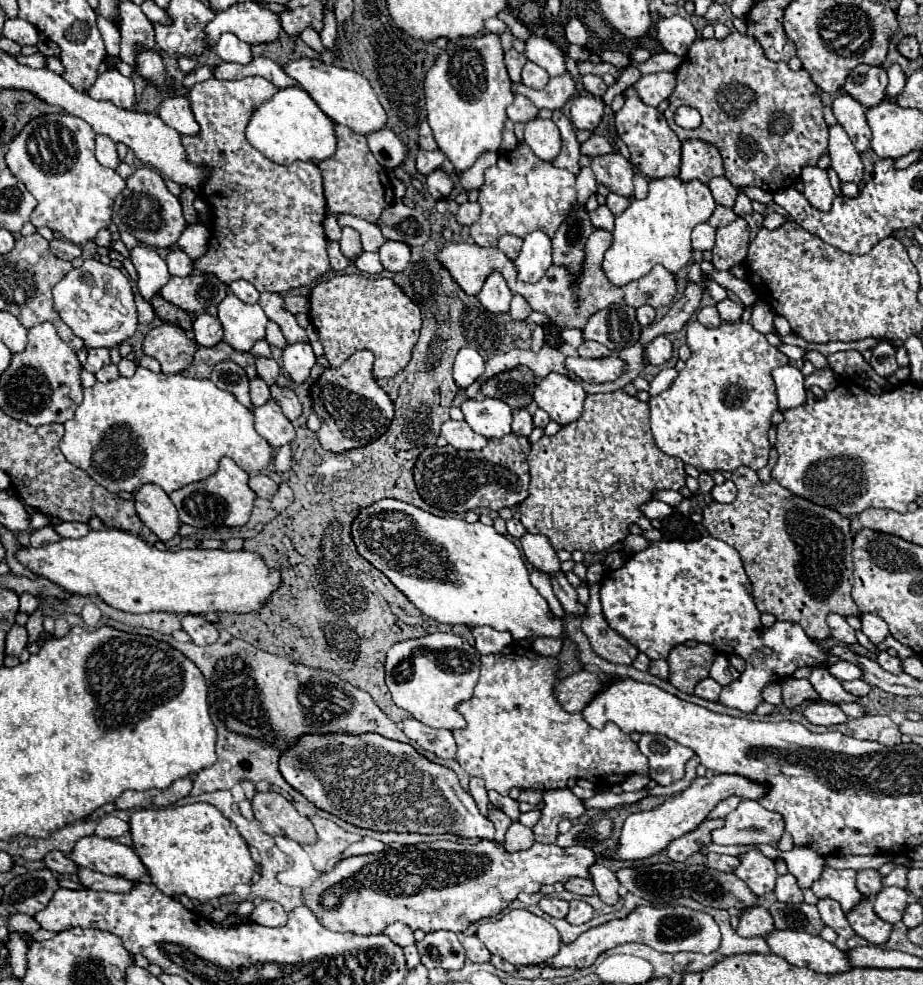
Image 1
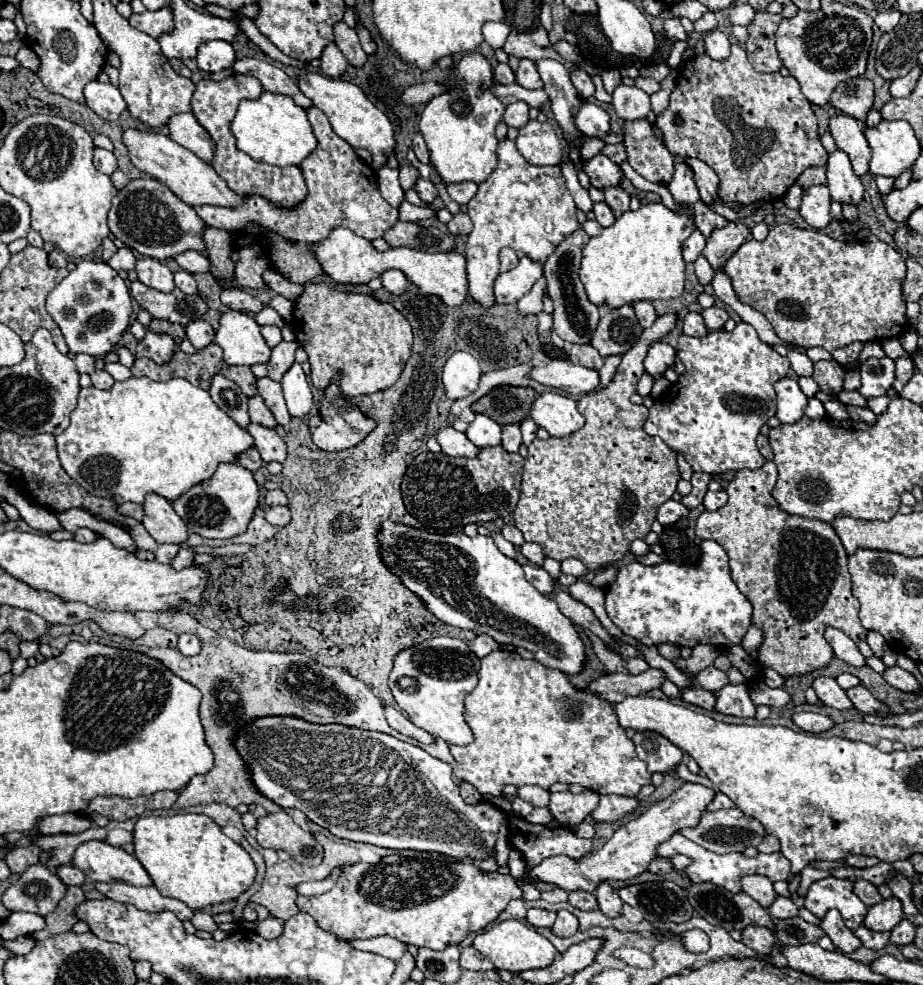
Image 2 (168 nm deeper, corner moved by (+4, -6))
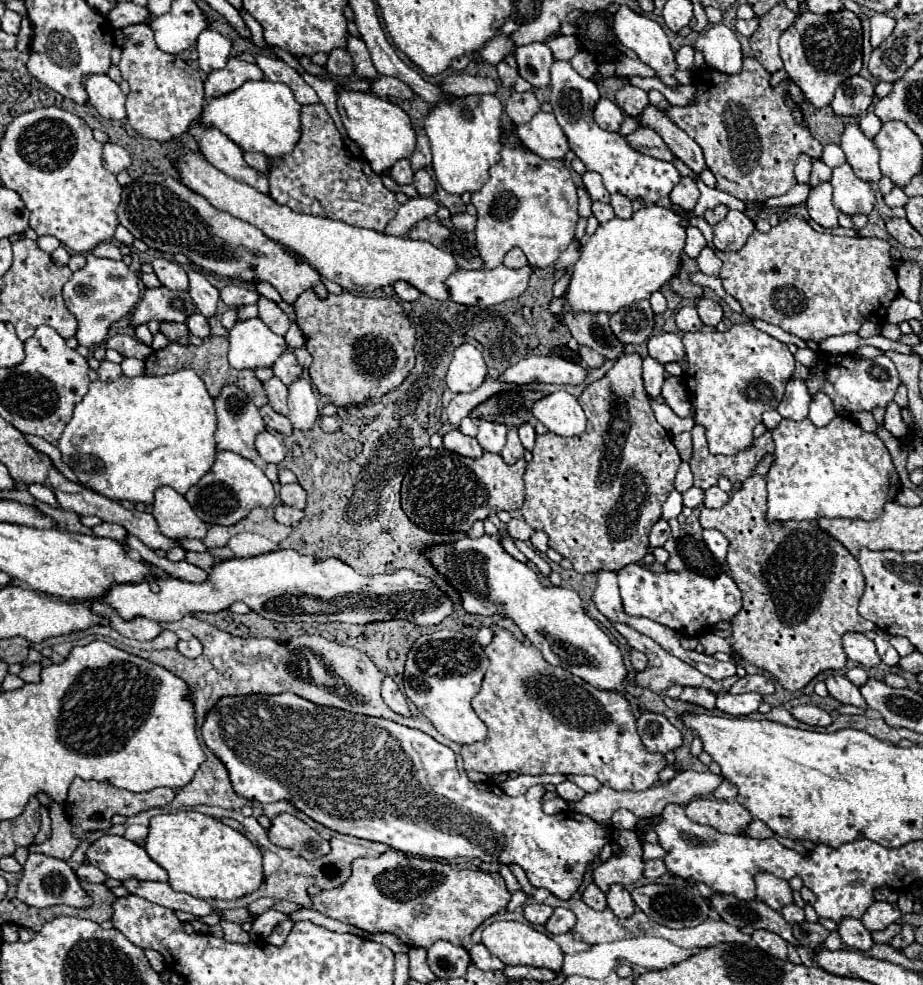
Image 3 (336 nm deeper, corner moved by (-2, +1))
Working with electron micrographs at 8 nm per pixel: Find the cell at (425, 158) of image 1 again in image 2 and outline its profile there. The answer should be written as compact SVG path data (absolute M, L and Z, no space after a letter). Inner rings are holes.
M412 164L402 166L402 168L400 168L400 186L402 186L404 190L412 188L412 186L416 184L418 176L420 176L420 174L418 174L418 168L416 168L416 166L412 166Z

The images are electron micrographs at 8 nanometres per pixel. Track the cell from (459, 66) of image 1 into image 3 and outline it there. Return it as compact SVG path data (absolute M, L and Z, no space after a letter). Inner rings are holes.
M468 95L456 97L450 105L438 103L426 117L426 135L432 147L432 167L438 183L446 193L462 195L462 193L476 193L488 181L488 169L500 161L500 113L502 105L494 95Z

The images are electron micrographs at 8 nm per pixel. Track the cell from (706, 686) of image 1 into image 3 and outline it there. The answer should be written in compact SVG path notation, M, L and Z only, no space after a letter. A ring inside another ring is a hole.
M684 687L682 695L680 695L680 701L692 703L692 705L700 705L704 709L714 709L716 695L710 693L708 689L702 689L702 687Z

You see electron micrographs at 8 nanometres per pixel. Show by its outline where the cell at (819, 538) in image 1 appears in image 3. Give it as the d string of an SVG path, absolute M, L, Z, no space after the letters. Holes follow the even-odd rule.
M766 455L762 463L756 467L754 475L744 481L744 489L732 493L730 501L720 509L702 507L700 525L704 529L718 529L730 543L726 563L730 569L730 577L736 581L738 589L742 591L742 609L732 617L732 635L728 638L718 637L714 633L706 633L700 637L704 645L704 653L712 655L716 651L722 653L738 653L744 661L752 663L754 667L766 669L784 689L796 691L806 687L818 673L828 669L842 669L848 661L842 649L842 635L844 633L866 633L876 629L872 621L860 617L858 601L864 593L862 571L858 561L850 555L850 551L838 543L828 533L820 531L812 521L788 521L788 523L766 523L766 473L772 465L774 457Z

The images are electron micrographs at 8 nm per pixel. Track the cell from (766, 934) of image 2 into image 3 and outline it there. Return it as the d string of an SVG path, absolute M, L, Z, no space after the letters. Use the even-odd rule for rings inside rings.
M756 931L752 935L752 939L758 943L760 949L764 949L766 953L770 953L772 957L778 957L778 959L786 959L786 941L782 937L778 937L776 933L772 931Z

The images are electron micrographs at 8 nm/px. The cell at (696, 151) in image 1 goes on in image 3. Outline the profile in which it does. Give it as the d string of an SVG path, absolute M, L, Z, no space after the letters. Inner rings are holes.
M682 177L680 183L670 193L672 205L678 205L682 211L692 211L698 197L700 197L700 193L698 193L698 187L696 187L696 181L690 179L690 177Z

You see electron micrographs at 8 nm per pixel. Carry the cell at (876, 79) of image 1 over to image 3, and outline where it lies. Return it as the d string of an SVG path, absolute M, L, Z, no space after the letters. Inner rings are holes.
M854 75L838 85L836 95L830 103L832 111L836 115L862 115L874 99L874 87L868 79L862 79L860 75Z

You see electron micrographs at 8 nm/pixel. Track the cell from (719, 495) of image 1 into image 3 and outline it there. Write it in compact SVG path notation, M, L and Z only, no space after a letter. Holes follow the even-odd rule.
M710 487L706 489L706 499L704 499L704 505L710 507L710 509L718 509L722 505L726 505L728 501L728 493L724 493L720 487Z

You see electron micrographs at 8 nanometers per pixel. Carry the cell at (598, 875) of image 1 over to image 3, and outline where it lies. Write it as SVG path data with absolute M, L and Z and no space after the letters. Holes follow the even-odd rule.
M612 885L606 897L608 897L608 907L616 913L616 917L626 919L634 913L634 901L632 901L630 893L626 891L626 887Z

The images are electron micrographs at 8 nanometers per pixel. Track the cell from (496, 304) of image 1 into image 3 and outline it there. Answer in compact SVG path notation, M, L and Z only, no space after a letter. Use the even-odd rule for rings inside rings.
M502 147L500 155L502 159L490 169L490 179L482 185L480 191L472 193L472 205L478 211L476 247L480 251L484 267L498 267L512 247L522 249L533 267L550 267L558 261L558 255L574 241L574 229L579 220L578 195L570 171L566 169L564 161L546 161L530 151L522 151L522 147Z

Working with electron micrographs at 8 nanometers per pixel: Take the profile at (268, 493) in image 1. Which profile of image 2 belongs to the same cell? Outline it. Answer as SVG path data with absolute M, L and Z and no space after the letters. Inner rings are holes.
M278 488L278 490L268 490L268 492L264 494L264 502L266 502L268 506L284 506L284 504L288 504L288 498L286 498L286 494Z

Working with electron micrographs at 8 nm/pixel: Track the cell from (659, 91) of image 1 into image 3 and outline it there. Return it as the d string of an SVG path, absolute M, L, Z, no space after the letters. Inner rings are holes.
M624 85L618 93L616 93L616 105L626 111L628 115L636 117L646 105L648 105L648 93L634 87L634 85Z

